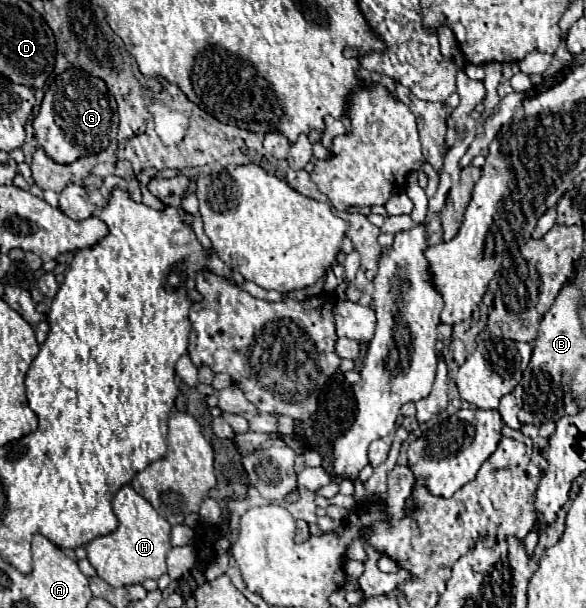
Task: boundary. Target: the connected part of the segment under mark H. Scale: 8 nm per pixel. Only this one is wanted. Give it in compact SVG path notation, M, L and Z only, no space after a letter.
M123 485L115 493L111 505L113 513L119 519L119 527L113 533L97 537L85 545L89 563L93 565L97 575L111 587L129 587L143 583L145 579L159 579L167 571L165 555L173 547L171 523L161 517L139 493L135 493L131 485Z

